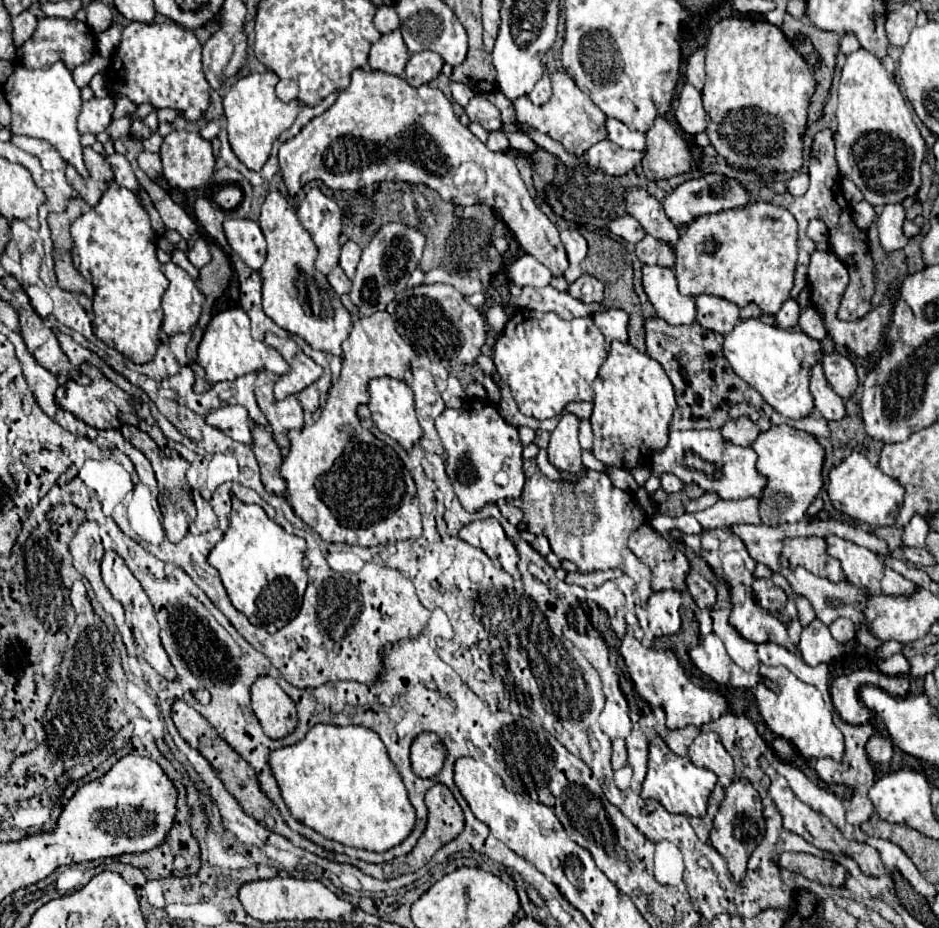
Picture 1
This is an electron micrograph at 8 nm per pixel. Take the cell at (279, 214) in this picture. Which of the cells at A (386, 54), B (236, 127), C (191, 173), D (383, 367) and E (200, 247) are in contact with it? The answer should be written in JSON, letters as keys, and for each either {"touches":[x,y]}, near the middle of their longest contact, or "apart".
{"A":"apart","B":"apart","C":"apart","D":{"touches":[344,340]},"E":"apart"}

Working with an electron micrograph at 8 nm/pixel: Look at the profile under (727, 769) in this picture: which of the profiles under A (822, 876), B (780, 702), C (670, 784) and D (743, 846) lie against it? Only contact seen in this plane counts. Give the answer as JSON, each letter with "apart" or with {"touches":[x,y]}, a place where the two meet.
{"A":"apart","B":"apart","C":{"touches":[708,770]},"D":{"touches":[726,788]}}

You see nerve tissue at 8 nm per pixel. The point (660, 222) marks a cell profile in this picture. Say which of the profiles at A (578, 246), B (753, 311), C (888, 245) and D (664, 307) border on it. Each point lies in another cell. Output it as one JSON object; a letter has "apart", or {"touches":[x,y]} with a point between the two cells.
{"A":"apart","B":"apart","C":"apart","D":"apart"}

